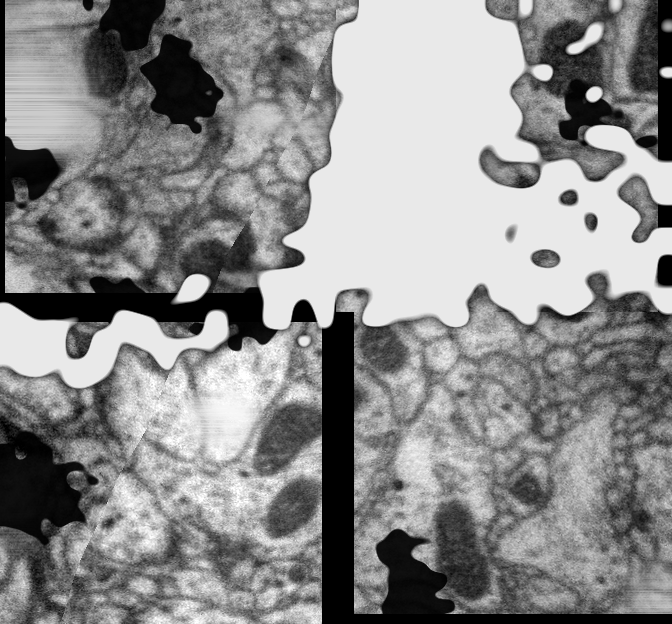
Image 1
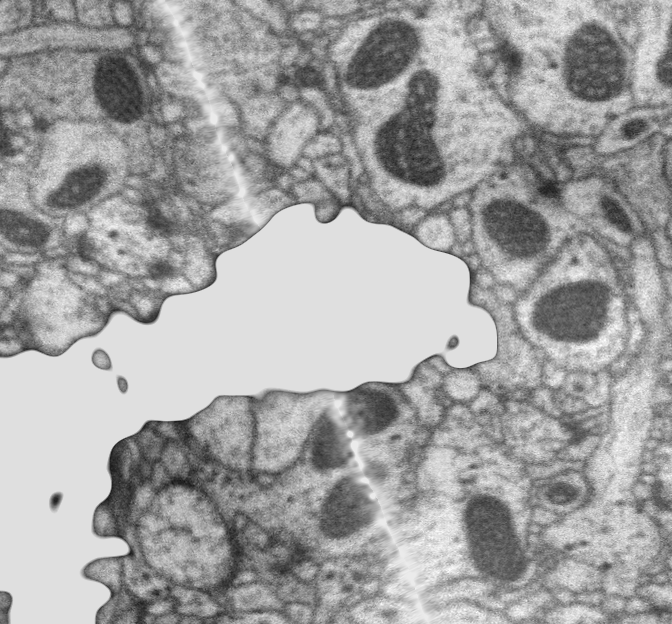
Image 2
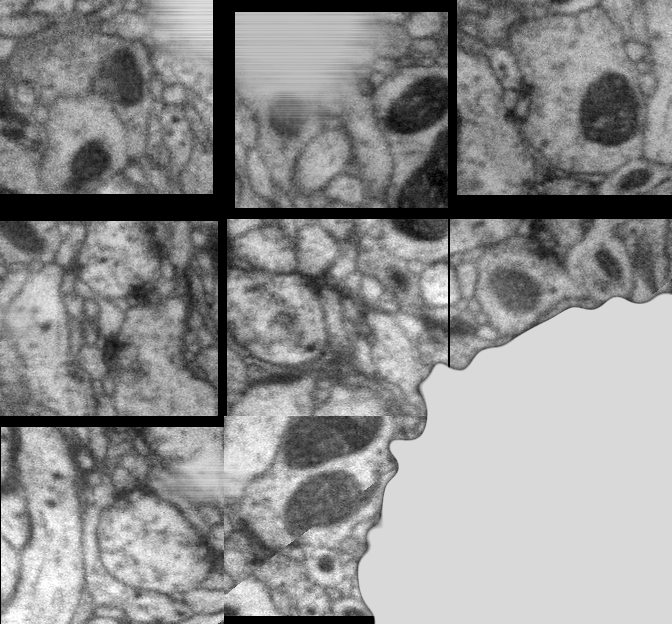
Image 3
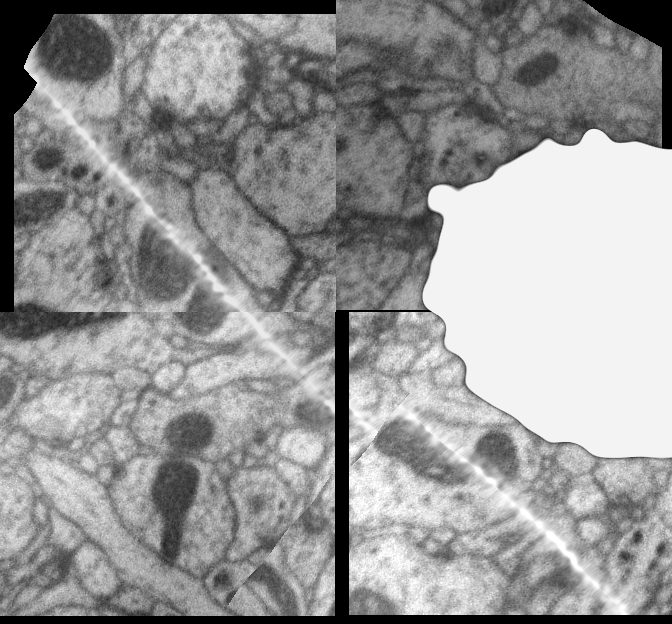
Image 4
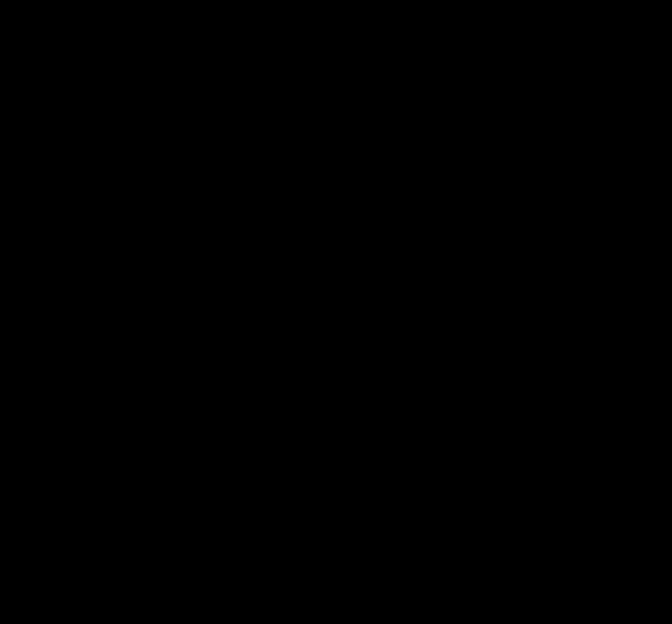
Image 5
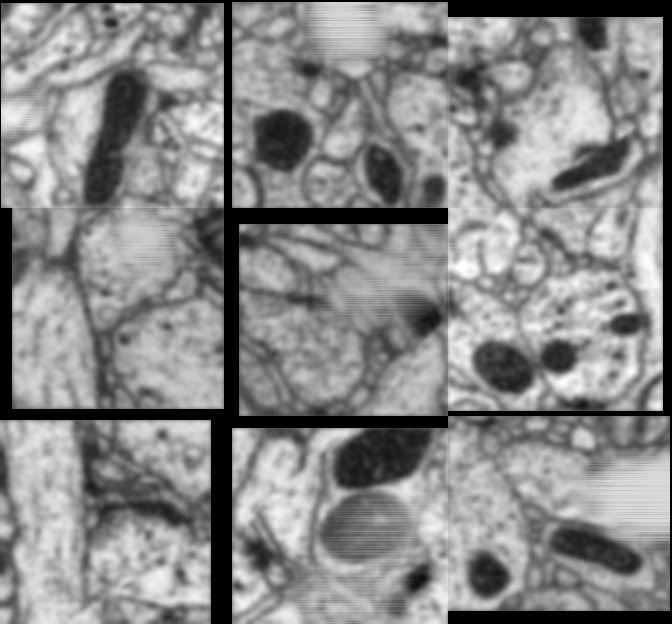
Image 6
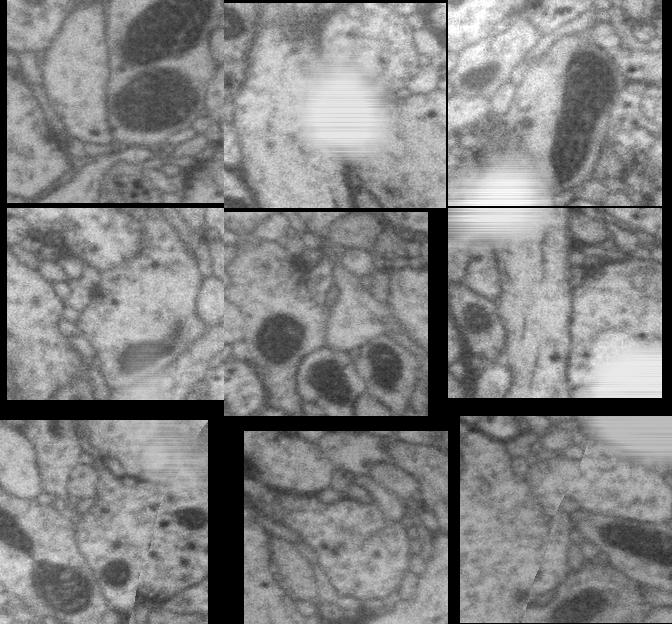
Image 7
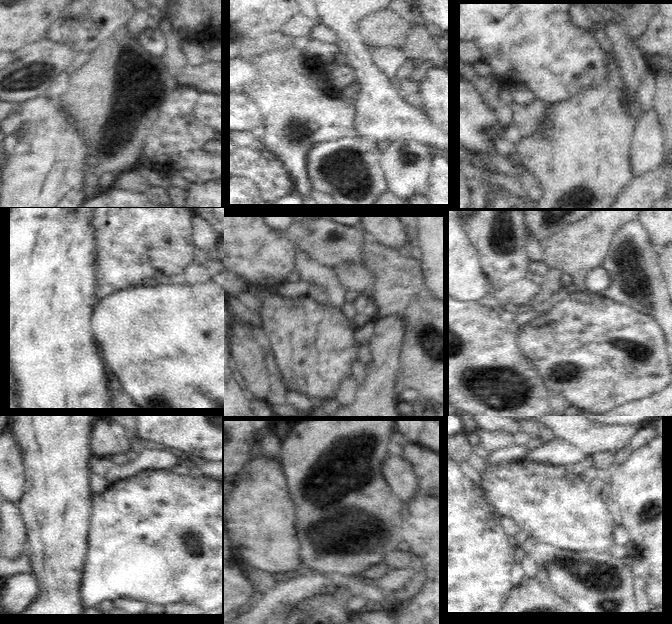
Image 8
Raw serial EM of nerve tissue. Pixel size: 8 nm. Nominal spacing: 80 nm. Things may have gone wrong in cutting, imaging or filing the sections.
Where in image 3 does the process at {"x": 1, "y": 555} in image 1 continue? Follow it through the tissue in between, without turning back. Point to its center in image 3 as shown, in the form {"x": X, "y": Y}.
{"x": 8, "y": 514}

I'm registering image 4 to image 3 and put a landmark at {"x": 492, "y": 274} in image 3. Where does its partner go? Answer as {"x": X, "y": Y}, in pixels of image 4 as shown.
{"x": 279, "y": 490}

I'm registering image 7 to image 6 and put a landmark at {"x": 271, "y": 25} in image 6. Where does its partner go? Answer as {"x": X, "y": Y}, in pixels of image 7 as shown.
{"x": 265, "y": 223}

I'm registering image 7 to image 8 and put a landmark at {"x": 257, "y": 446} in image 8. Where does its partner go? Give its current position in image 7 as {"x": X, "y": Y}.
{"x": 74, "y": 9}

